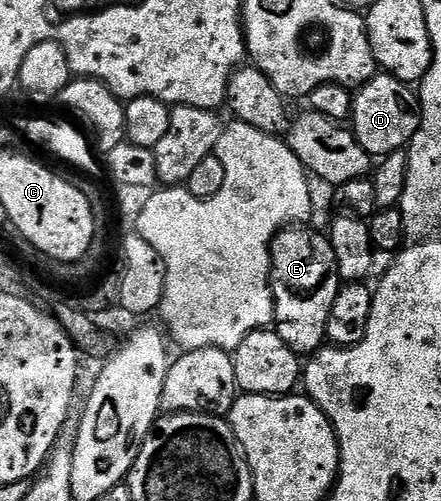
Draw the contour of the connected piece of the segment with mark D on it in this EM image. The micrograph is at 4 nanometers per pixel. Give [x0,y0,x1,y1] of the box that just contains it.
[350,73,422,159]

